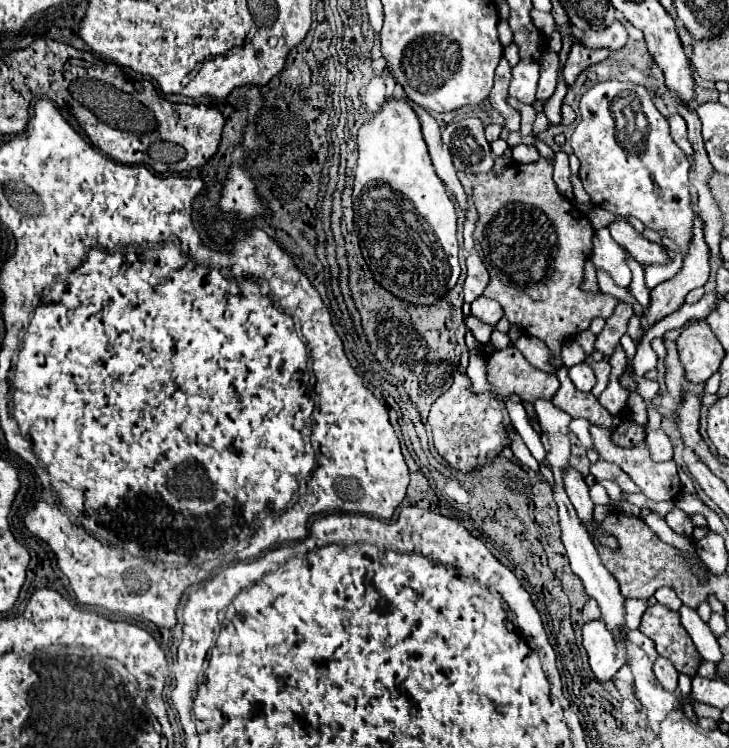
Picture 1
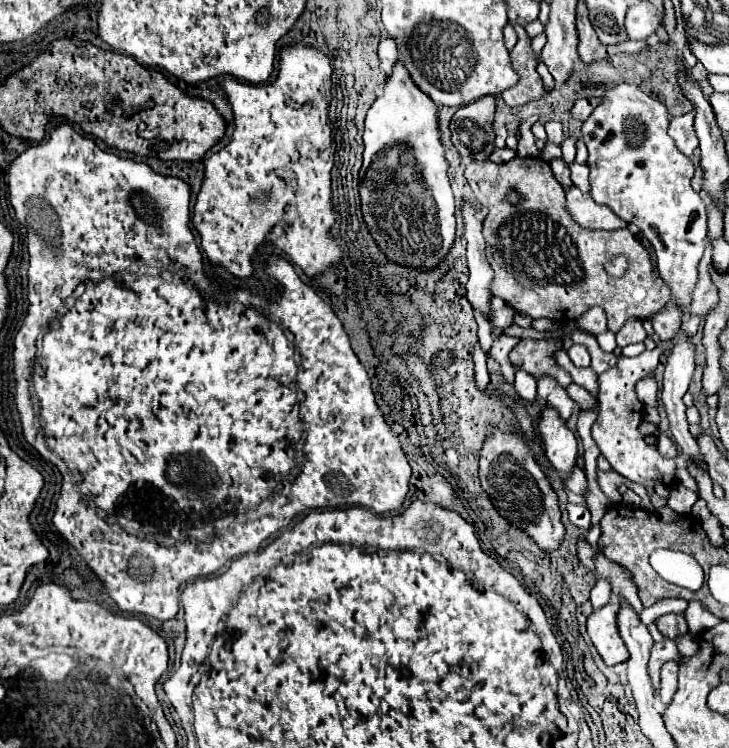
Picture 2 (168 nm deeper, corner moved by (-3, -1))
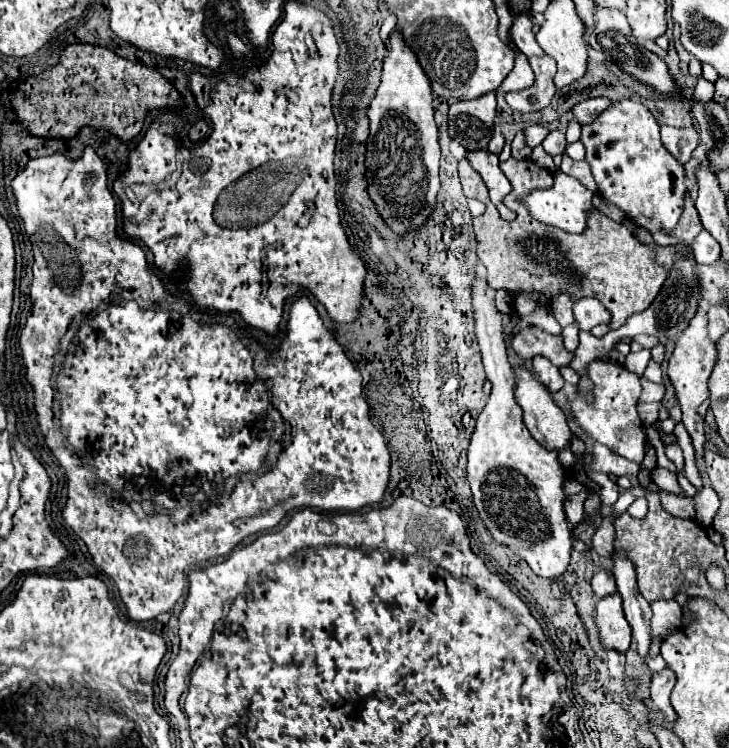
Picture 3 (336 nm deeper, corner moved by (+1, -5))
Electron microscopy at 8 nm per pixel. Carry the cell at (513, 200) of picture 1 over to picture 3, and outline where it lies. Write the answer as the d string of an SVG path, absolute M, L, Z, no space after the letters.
M468 159L458 163L460 183L468 199L478 199L486 205L486 213L474 217L474 233L478 243L478 259L486 267L488 283L492 289L506 289L514 297L514 309L520 317L532 315L536 309L550 305L556 295L566 291L574 301L582 297L598 299L610 311L610 329L618 329L634 313L650 307L654 297L660 293L666 271L654 265L654 253L642 245L622 223L608 219L604 213L594 211L588 219L588 231L574 235L550 225L542 225L530 217L522 205L522 197L534 189L550 189L554 179L552 173L532 159L516 161L508 159L500 163L502 173L512 183L512 193L506 197L508 207L516 207L518 219L512 223L498 215L498 209L488 199L488 189L480 173L470 165Z

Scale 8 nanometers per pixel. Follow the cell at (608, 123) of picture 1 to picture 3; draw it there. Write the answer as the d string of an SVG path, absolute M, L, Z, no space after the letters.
M622 99L582 127L586 161L598 185L598 195L618 207L628 221L648 233L676 229L686 197L684 165L670 157L660 141L660 125L646 105Z

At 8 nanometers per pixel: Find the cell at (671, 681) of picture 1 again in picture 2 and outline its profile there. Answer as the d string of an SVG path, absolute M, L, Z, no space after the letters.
M668 661L662 665L660 671L660 701L668 705L676 693L676 677L678 677L678 663Z

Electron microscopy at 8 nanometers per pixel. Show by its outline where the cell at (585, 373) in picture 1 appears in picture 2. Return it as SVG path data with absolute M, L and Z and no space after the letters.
M574 343L566 353L570 355L570 359L572 359L574 365L578 365L578 367L588 367L590 365L590 355L588 355L588 351L586 351L584 345L576 345Z

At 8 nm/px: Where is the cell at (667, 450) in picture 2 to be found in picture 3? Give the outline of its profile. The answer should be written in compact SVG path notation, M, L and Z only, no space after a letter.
M666 445L666 447L664 447L664 453L666 453L666 457L668 457L678 469L682 469L684 459L682 459L682 449L680 449L678 445Z

